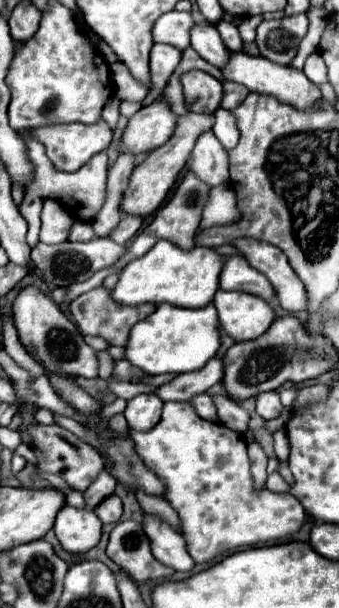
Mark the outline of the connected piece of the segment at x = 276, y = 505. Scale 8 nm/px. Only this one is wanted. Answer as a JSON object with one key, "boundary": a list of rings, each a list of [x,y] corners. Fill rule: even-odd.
{"boundary":[[[166,401],[162,419],[148,431],[130,429],[130,439],[134,441],[136,455],[144,461],[144,465],[148,465],[148,469],[164,481],[164,499],[180,515],[180,529],[188,543],[188,553],[196,563],[208,563],[240,543],[264,545],[292,537],[300,531],[306,517],[302,503],[290,493],[274,493],[266,487],[254,489],[250,459],[246,455],[246,439],[226,425],[200,419],[190,403]]]}

